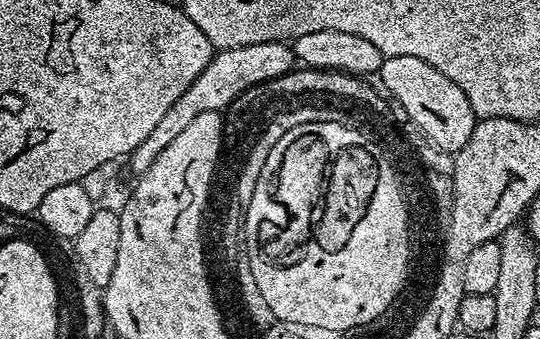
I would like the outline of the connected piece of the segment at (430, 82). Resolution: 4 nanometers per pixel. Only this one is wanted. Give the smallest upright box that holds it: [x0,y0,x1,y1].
[378,57,477,153]

